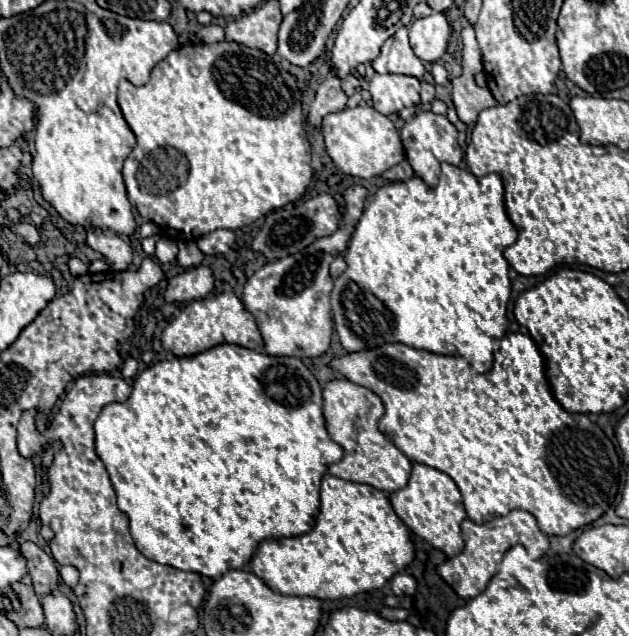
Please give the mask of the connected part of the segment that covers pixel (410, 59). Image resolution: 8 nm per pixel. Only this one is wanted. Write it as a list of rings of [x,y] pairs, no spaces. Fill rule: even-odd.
[[[402,27],[392,35],[384,47],[382,55],[372,61],[374,71],[378,73],[402,73],[402,75],[412,75],[416,79],[422,79],[426,69],[424,63],[414,55],[410,43],[408,43],[408,27]]]

